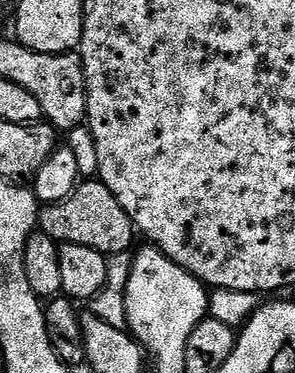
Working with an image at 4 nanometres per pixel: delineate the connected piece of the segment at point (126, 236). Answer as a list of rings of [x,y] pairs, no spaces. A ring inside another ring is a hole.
[[[98,180],[80,181],[67,199],[44,205],[39,212],[38,229],[54,242],[82,244],[84,248],[97,248],[97,252],[106,255],[130,251],[137,239],[129,212],[121,208],[117,196],[109,192],[107,185]]]

